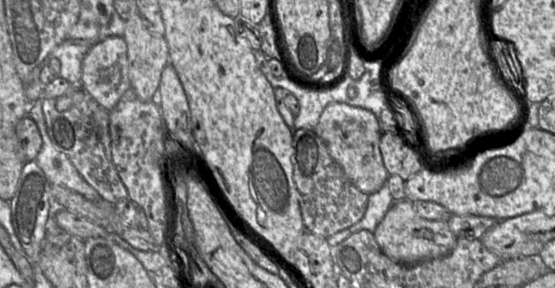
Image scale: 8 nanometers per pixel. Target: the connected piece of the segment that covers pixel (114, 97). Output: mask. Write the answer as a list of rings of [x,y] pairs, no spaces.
[[[109,36],[90,48],[82,61],[81,87],[98,104],[110,111],[131,87],[127,44],[123,37]]]

